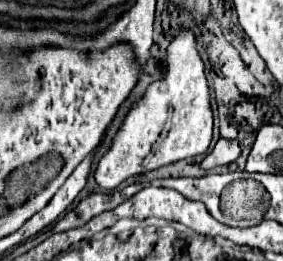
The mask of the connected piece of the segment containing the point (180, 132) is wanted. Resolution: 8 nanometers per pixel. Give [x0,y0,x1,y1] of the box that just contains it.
[94,27,214,189]

